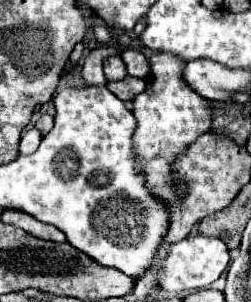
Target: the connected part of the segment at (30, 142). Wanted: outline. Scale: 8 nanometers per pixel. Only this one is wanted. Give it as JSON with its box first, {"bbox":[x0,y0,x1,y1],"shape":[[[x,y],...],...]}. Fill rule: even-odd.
{"bbox":[20,129,42,155],"shape":[[[28,129],[24,135],[22,135],[22,139],[20,139],[20,155],[30,155],[30,153],[34,153],[36,149],[38,149],[38,145],[40,145],[40,139],[42,139],[42,135],[40,135],[40,131],[38,129]]]}

